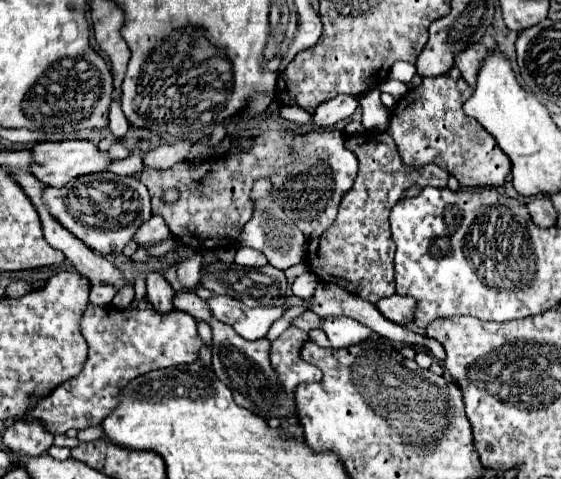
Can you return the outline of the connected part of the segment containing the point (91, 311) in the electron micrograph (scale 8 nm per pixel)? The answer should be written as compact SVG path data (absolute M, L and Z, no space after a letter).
M134 299L126 309L116 309L112 305L96 307L88 303L82 313L80 329L88 343L88 359L80 375L38 399L22 417L24 421L42 423L52 435L62 435L72 427L82 431L100 425L100 419L104 419L104 415L116 405L120 387L126 387L136 375L146 375L154 369L194 363L202 347L196 319L192 315L176 309L168 315L160 315L146 299Z

